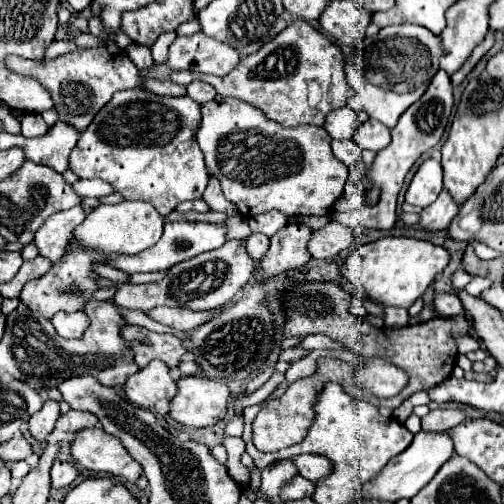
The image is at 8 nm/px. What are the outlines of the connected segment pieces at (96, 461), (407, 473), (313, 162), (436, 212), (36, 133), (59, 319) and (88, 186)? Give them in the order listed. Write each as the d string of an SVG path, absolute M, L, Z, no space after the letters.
M82 429L72 443L72 457L86 469L120 475L136 483L142 475L140 463L130 457L118 437L108 435L104 429Z
M420 431L414 435L414 441L406 451L392 457L388 465L382 469L382 473L364 485L364 491L362 491L364 499L378 499L378 501L392 501L392 503L402 497L412 499L452 455L454 455L454 445L448 433Z
M214 97L202 105L202 123L196 133L198 145L204 153L208 173L222 183L224 197L236 205L240 215L246 219L268 211L280 211L286 217L292 215L328 215L336 199L342 197L344 183L348 179L348 169L336 161L330 141L332 137L322 127L300 125L300 127L280 127L278 123L266 119L260 109L232 99Z
M442 191L432 205L428 205L426 209L422 209L418 223L420 223L422 229L440 231L440 229L446 229L450 225L452 217L458 211L460 211L460 205L450 197L448 191Z
M26 113L22 119L22 135L24 137L42 137L44 133L48 133L48 125L44 123L44 119L38 113Z
M76 311L76 313L56 313L52 317L52 325L56 327L58 335L60 337L66 337L66 339L78 339L84 335L84 331L88 329L90 321L86 317L84 311Z
M80 179L72 187L80 197L104 197L104 195L114 193L112 185L108 185L106 181L100 181L100 179Z

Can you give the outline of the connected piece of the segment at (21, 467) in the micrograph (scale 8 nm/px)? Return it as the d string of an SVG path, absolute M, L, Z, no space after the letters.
M18 461L18 463L12 463L10 465L10 471L12 471L12 479L14 479L14 485L18 485L22 481L22 477L30 471L28 463L26 461Z

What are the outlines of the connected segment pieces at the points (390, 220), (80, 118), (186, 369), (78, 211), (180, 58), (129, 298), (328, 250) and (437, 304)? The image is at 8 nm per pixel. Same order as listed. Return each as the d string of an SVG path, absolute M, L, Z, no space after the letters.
M440 69L434 75L434 79L432 79L428 91L424 93L424 97L420 97L420 101L416 101L416 105L412 105L412 109L406 109L406 113L402 113L400 121L392 129L392 143L386 149L378 151L374 163L366 169L368 181L374 187L380 189L380 201L374 207L364 207L362 209L362 213L364 213L362 225L364 227L378 229L378 231L390 231L394 227L396 197L398 197L398 191L404 183L404 177L410 171L410 167L416 163L416 159L442 139L444 129L446 129L448 119L450 119L450 113L452 113L452 105L454 105L452 83L450 83L448 73L444 73Z
M100 39L98 49L76 49L74 53L62 55L54 61L32 61L10 55L5 63L16 73L36 77L52 93L54 109L58 111L60 121L70 123L78 131L84 131L90 125L94 115L112 99L116 91L140 85L138 67L112 39Z
M190 352L184 354L181 357L178 369L184 376L194 375L198 370L198 364L194 359L194 355Z
M80 205L72 207L68 211L52 213L52 217L48 217L48 221L36 231L36 237L34 237L34 243L40 251L40 255L50 259L52 263L56 263L58 259L64 257L64 253L72 251L72 247L74 247L72 231L76 225L80 225L84 221L84 217L86 217L86 213Z
M194 33L190 37L176 37L170 45L168 63L154 65L150 75L156 79L170 79L172 71L190 69L222 77L224 73L230 73L238 61L240 55L230 45L204 37L204 33Z
M226 241L220 249L202 253L198 257L192 257L188 261L182 261L180 265L174 265L168 275L158 283L146 283L146 285L116 285L118 291L114 295L114 303L126 309L138 309L148 313L154 307L188 307L196 311L206 309L218 309L226 305L252 277L254 273L254 261L246 253L246 241Z
M330 221L326 227L312 233L308 253L314 259L332 259L354 241L354 231L340 223Z
M434 293L434 313L440 313L442 317L460 315L460 313L466 315L460 299L454 293Z

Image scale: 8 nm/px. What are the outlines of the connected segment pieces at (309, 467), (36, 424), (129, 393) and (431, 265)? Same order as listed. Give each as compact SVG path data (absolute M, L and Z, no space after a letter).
M294 455L290 459L296 465L298 473L302 477L306 477L308 481L318 481L318 479L330 475L330 471L332 471L332 463L322 455Z
M48 399L48 401L44 401L44 407L36 413L36 415L32 415L30 417L30 433L32 433L32 437L34 439L38 439L38 441L44 441L50 433L52 433L52 429L54 429L54 425L56 425L56 419L60 417L60 407L58 407L58 403L56 401L52 401L52 399Z
M152 361L124 383L126 397L142 409L152 409L160 399L172 399L176 395L176 383L170 377L170 369L162 361Z
M382 237L374 243L366 243L354 251L342 265L342 277L354 287L358 299L370 299L384 307L408 309L424 291L432 285L436 273L440 273L450 261L450 253L444 247L430 241L418 241L408 237Z

